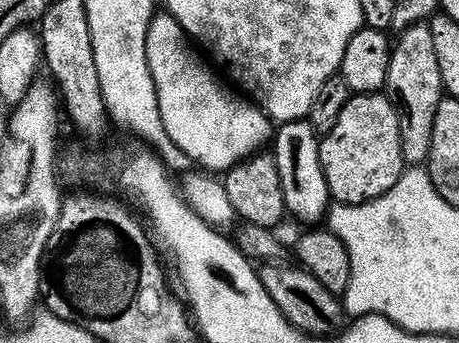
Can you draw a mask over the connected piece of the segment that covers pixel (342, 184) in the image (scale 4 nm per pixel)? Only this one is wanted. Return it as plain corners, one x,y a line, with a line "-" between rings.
382,93
351,94
348,105
344,105
344,109
340,109
340,117
336,117
336,125
332,125
332,129
328,129
328,133
319,138
318,148
320,169
324,171
324,181
328,181
328,193
334,203
372,201
380,197
380,193
388,193
388,189
396,185
404,170
400,149
400,121
396,121
396,109

